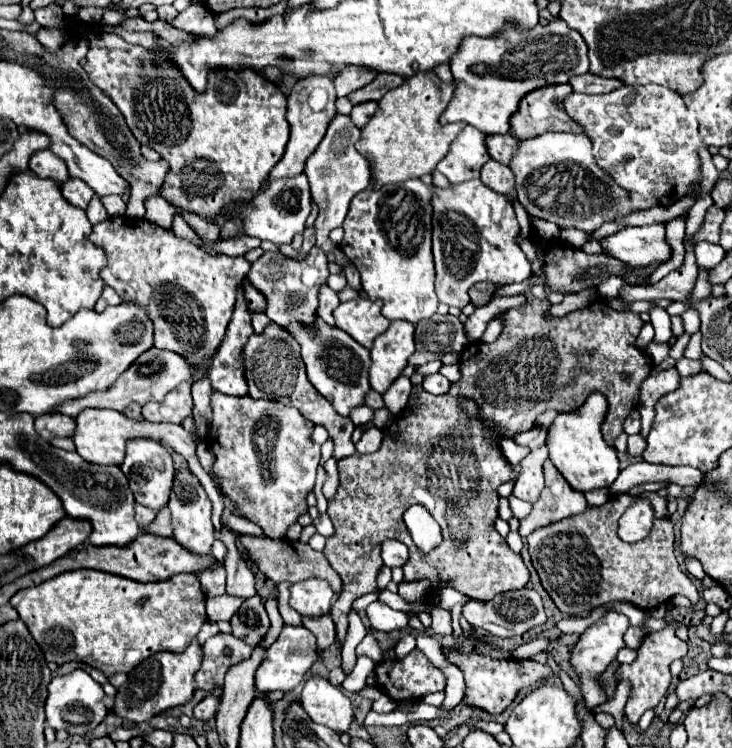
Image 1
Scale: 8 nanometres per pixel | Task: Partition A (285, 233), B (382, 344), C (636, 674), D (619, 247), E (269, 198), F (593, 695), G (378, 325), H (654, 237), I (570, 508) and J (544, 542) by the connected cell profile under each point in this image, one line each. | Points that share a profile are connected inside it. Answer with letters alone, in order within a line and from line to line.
A E
B
C
D H
F
G
I
J

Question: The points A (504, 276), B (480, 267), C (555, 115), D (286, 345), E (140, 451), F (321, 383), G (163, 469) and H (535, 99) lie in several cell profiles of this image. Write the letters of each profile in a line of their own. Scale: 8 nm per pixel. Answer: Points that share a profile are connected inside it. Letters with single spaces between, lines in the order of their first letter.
A B
C H
D
E G
F

